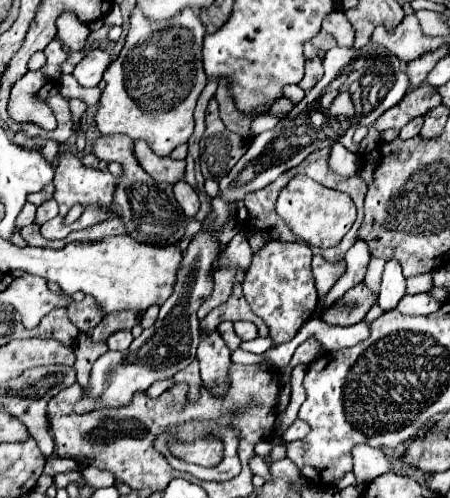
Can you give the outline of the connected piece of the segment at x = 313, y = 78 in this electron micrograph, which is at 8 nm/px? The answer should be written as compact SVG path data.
M308 41L304 43L304 57L306 57L306 63L304 63L304 77L302 81L298 83L298 87L302 87L304 91L314 87L314 83L322 77L322 59L318 59L318 53L316 53L316 47Z

